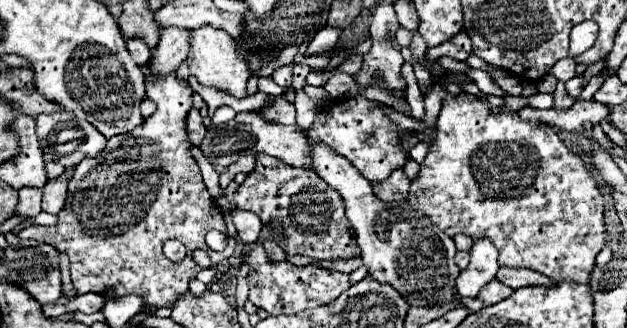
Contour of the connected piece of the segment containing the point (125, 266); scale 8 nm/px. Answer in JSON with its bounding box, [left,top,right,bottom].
[19,63,235,307]

